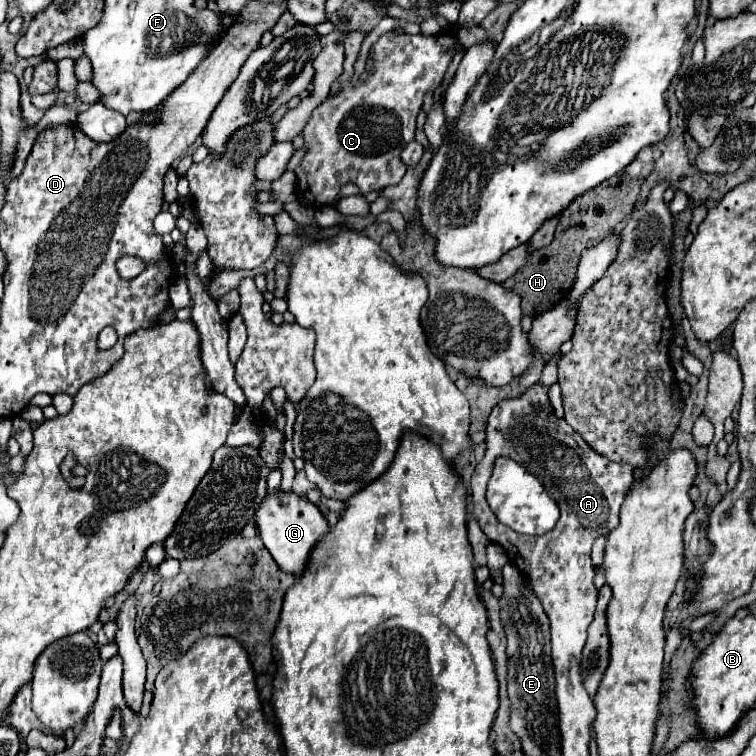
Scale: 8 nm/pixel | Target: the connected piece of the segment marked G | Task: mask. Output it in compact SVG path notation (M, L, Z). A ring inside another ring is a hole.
M281 489L269 491L263 497L263 501L259 503L259 507L255 509L253 517L255 517L259 537L261 537L263 545L267 547L267 551L273 555L275 563L283 571L293 573L293 575L301 575L313 545L317 543L317 539L321 535L325 535L329 531L325 517L321 515L321 511L311 501L307 501L301 495L281 491Z

